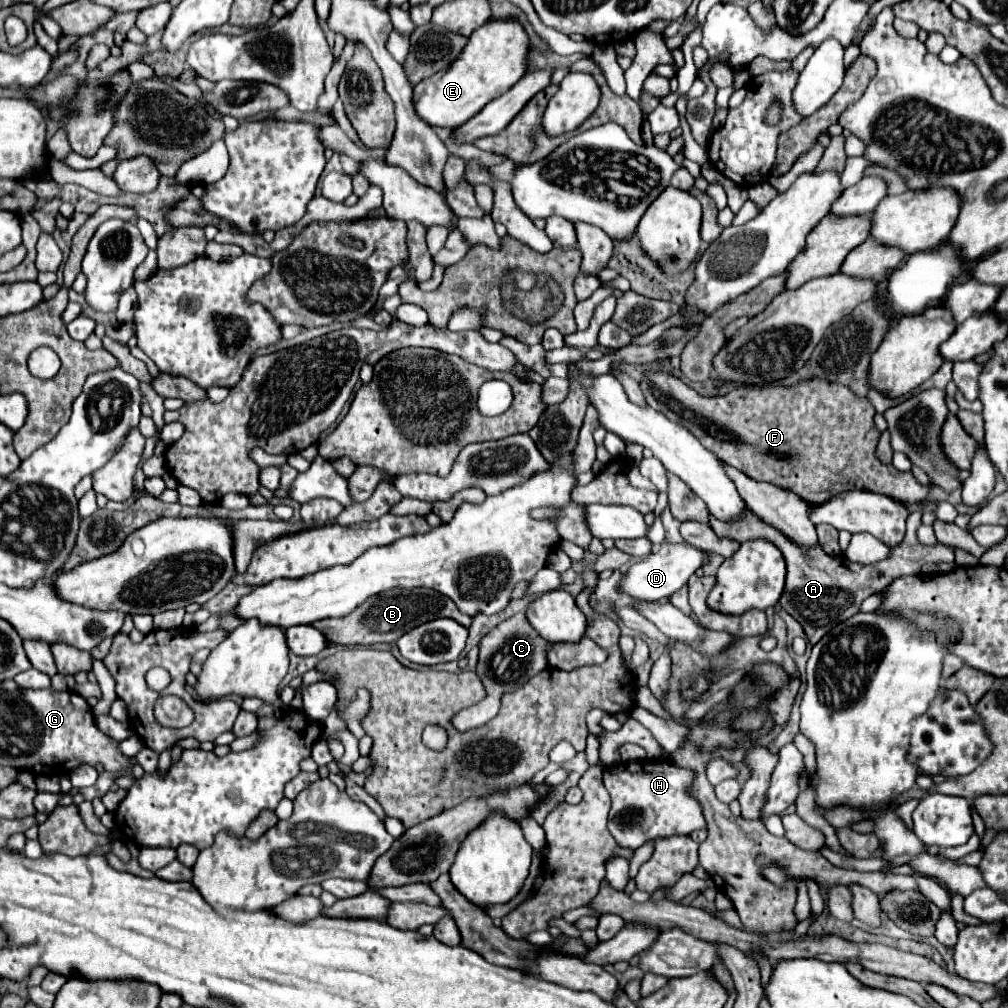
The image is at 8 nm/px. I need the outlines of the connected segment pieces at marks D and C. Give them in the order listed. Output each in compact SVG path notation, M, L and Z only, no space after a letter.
M662 543L656 553L650 553L646 559L638 561L630 567L630 571L622 579L622 591L630 593L634 599L646 599L646 601L662 601L668 599L672 593L676 593L680 587L686 585L686 581L708 563L708 553L702 549L696 549L688 543Z
M516 613L514 617L506 619L498 627L494 627L480 641L480 655L478 655L478 665L476 665L476 675L482 681L482 685L486 687L486 697L480 704L462 709L455 714L452 725L458 731L468 731L468 729L488 723L498 713L500 699L504 693L510 693L510 691L526 685L526 681L530 681L534 675L538 675L542 669L548 667L548 659L546 659L548 649L550 649L550 643L544 641L536 633L536 629L528 623L524 613Z

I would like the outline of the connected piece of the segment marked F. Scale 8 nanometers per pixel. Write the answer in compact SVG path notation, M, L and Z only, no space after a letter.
M644 371L640 389L652 409L658 409L668 419L680 419L680 423L686 425L686 429L690 429L722 463L732 465L754 481L768 481L782 489L790 489L812 505L822 505L830 497L850 489L882 493L902 503L916 503L920 497L928 495L928 487L918 483L912 471L902 473L894 465L882 463L876 457L876 445L880 439L880 431L874 427L876 411L866 397L858 397L842 383L816 377L788 387L738 387L726 395L702 397L672 373Z

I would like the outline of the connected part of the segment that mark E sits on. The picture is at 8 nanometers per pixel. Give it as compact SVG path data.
M508 17L488 21L468 37L464 51L446 71L422 79L414 87L414 105L418 107L418 115L428 125L446 125L450 129L464 125L484 105L506 93L516 81L522 79L530 67L528 53L528 35L516 19Z

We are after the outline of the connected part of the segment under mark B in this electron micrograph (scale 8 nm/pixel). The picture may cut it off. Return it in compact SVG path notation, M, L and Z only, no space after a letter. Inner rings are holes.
M416 587L416 589L382 591L376 597L366 599L352 613L348 613L344 617L336 617L336 619L316 621L314 627L318 631L322 631L322 635L326 637L328 643L336 643L336 645L344 645L344 647L354 647L354 645L370 647L376 643L396 643L410 629L414 629L430 619L438 619L438 617L452 617L464 627L470 627L470 621L472 621L466 613L458 611L458 607L454 605L454 601L450 601L450 597L446 597L434 589Z

